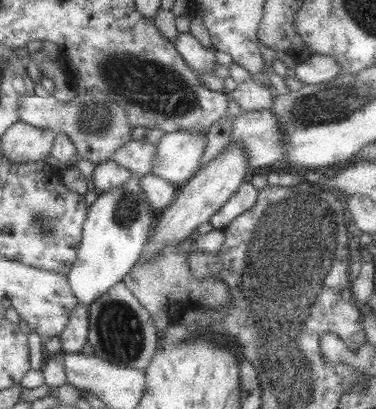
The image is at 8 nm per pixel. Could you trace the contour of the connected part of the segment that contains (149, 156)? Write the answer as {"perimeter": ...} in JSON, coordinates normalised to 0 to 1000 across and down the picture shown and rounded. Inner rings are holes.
{"perimeter":[[[348,345],[332,355],[295,394],[338,408],[375,430],[410,423],[412,381],[418,381],[418,355],[386,345]]]}

